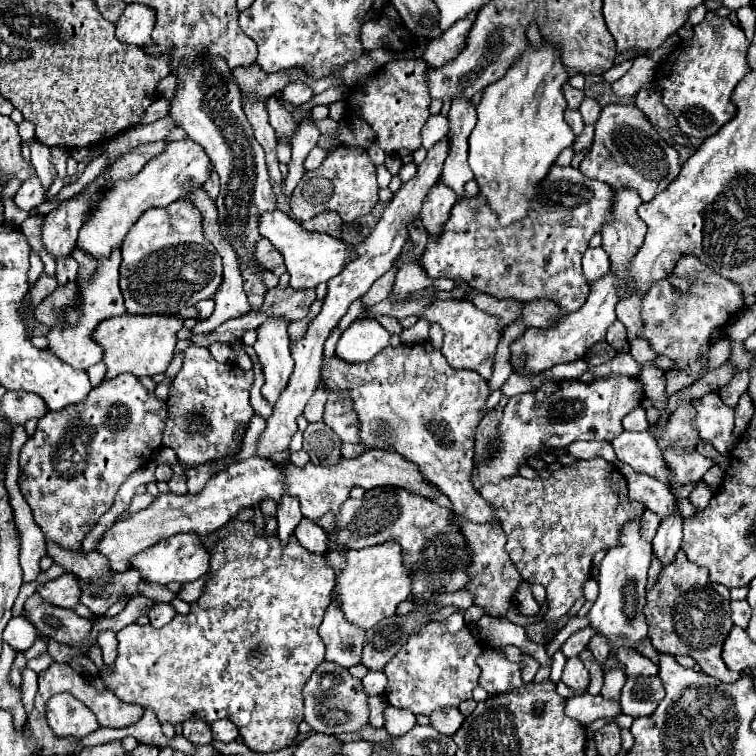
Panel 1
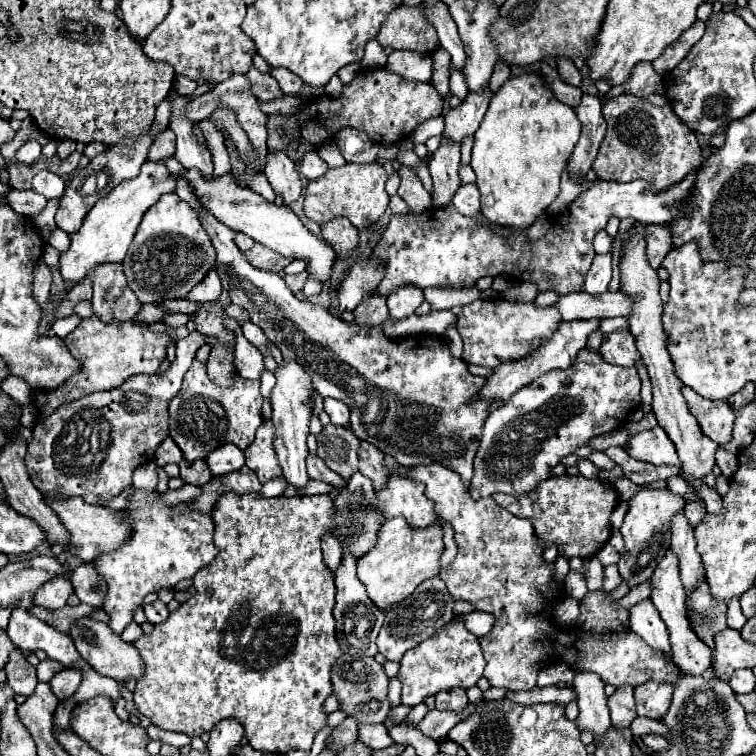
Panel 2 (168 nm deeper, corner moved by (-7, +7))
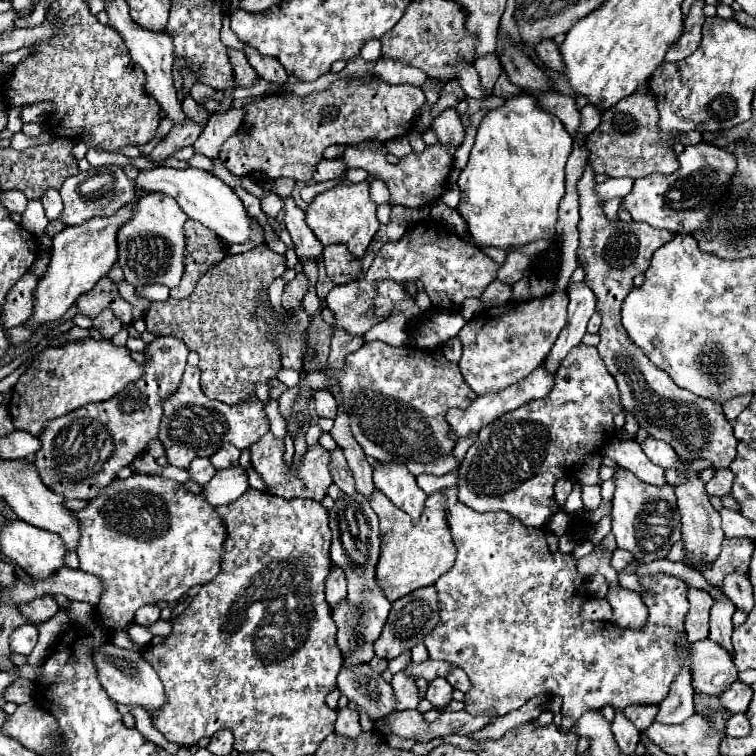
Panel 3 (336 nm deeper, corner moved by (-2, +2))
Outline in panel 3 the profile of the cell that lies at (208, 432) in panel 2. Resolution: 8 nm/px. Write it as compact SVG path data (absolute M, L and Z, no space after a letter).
M185 366L179 388L165 402L165 412L161 418L159 440L165 448L165 456L171 466L187 468L197 456L213 456L223 444L235 444L237 448L249 448L263 434L269 432L269 422L263 414L263 404L251 398L239 406L227 406L217 400L209 400L199 386L199 368Z

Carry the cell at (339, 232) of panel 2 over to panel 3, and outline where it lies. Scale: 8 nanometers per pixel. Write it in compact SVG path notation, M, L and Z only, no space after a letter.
M343 244L325 246L323 262L333 284L347 284L361 278L361 260L355 260L355 256L351 256Z

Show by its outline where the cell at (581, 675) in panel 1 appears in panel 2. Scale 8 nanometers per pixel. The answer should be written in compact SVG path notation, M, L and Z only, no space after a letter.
M576 673L574 689L578 693L578 729L586 729L594 733L594 743L608 731L610 727L610 713L606 707L604 695L604 681L596 677L596 673Z

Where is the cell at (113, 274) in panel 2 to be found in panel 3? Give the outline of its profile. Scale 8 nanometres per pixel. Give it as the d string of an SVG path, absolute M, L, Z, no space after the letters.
M105 309L93 320L93 328L101 332L103 338L113 338L121 330L121 320L113 314L112 310Z

